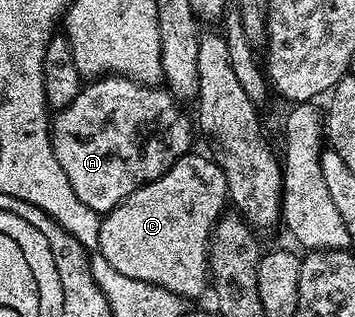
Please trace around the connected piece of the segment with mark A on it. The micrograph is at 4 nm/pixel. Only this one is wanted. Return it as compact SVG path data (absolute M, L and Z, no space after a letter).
M105 76L81 85L78 96L74 96L66 108L55 111L50 122L54 156L58 156L58 164L62 172L66 172L66 180L70 180L70 188L74 188L78 200L104 216L136 189L158 180L179 158L189 153L193 149L194 122L180 106L183 105L168 89L143 86L129 78Z

